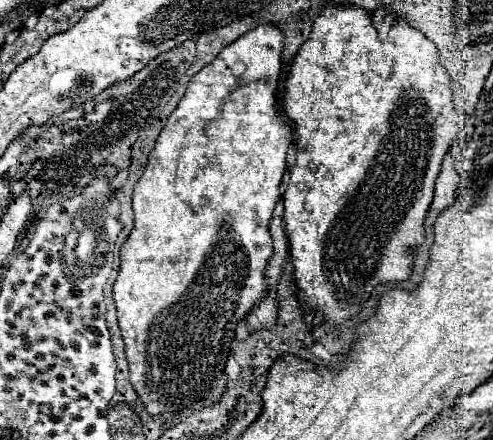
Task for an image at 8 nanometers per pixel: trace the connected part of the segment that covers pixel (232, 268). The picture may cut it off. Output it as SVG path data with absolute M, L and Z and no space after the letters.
M258 26L246 32L244 36L240 36L230 46L226 46L212 64L208 64L196 76L192 76L184 98L180 100L178 108L168 118L168 124L158 136L158 142L148 158L148 166L134 188L132 202L134 202L136 220L134 220L134 228L128 240L120 248L120 270L114 282L112 294L116 302L120 334L126 344L126 358L130 364L130 384L134 386L140 402L144 404L150 416L180 414L182 410L188 410L194 402L202 400L210 392L210 388L214 386L214 382L222 376L226 368L226 360L230 356L230 350L236 338L236 332L234 332L236 326L250 314L252 308L260 306L260 302L268 296L270 286L266 282L266 268L274 252L268 224L270 224L274 206L280 198L280 184L286 172L286 154L288 154L288 148L292 146L292 128L286 124L286 118L278 110L276 86L278 86L280 68L282 68L282 62L278 62L278 54L282 54L282 34L278 34L278 30L274 30L272 26Z

